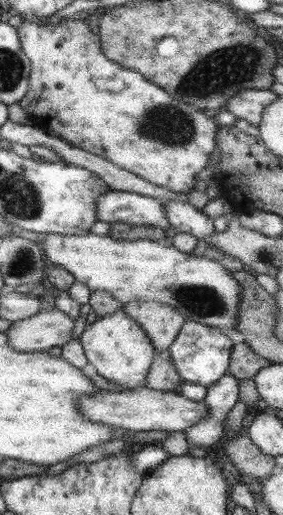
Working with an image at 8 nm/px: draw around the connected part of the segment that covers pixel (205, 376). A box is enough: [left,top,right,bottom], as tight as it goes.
[168,320,235,389]

